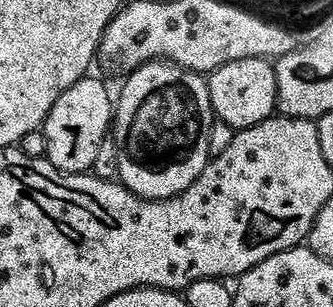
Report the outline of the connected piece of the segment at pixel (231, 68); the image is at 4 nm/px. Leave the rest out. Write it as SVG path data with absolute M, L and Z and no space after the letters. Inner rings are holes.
M268 59L231 61L208 76L209 96L214 116L233 127L234 132L246 131L274 118L277 105L277 69Z

